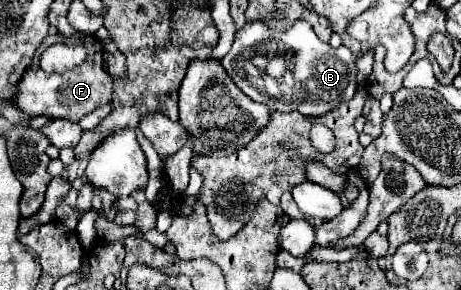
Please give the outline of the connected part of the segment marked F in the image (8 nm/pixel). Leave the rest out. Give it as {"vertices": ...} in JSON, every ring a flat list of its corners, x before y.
{"vertices":[[61,33,48,36,40,47,37,49,33,58,32,69,28,69,22,77,22,81,18,83,18,91,16,91,16,103,20,109,24,109,24,113,36,117,36,115,50,115,50,117,60,117,60,119,68,119,72,123,78,123,84,115,92,113,94,109,98,109,98,105,106,105,112,103,112,77,106,73,104,65,102,65,102,45,98,41,98,45,88,47,88,59,86,63,82,63,80,67,74,67,72,71,66,73,46,73,39,66,40,55,54,43,66,43,72,45,76,41,96,42,96,39,88,36,86,38,65,37]]}

